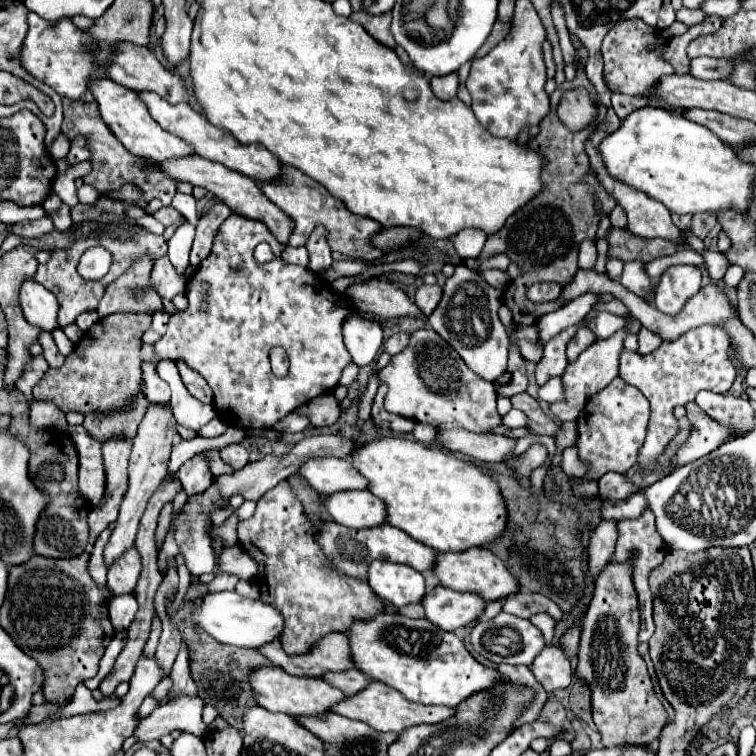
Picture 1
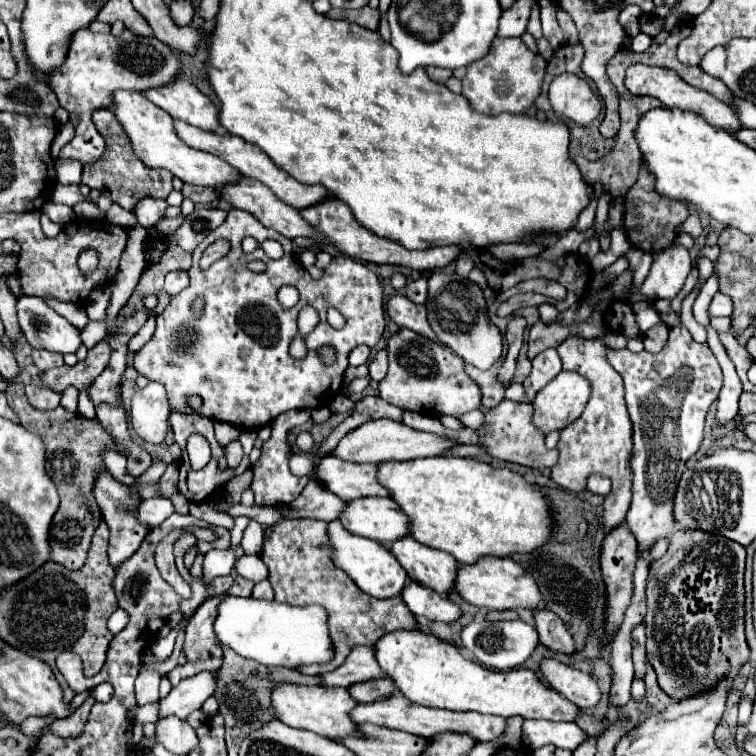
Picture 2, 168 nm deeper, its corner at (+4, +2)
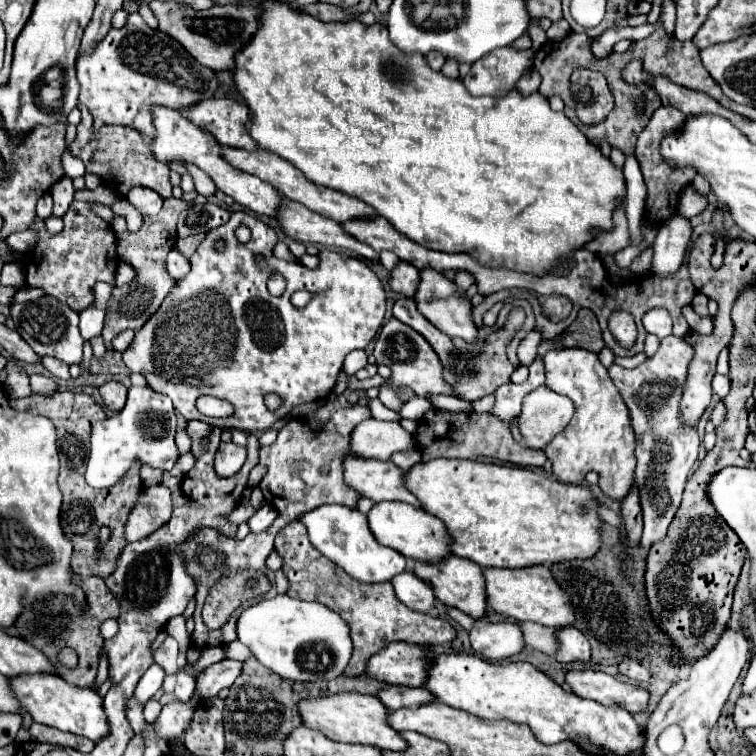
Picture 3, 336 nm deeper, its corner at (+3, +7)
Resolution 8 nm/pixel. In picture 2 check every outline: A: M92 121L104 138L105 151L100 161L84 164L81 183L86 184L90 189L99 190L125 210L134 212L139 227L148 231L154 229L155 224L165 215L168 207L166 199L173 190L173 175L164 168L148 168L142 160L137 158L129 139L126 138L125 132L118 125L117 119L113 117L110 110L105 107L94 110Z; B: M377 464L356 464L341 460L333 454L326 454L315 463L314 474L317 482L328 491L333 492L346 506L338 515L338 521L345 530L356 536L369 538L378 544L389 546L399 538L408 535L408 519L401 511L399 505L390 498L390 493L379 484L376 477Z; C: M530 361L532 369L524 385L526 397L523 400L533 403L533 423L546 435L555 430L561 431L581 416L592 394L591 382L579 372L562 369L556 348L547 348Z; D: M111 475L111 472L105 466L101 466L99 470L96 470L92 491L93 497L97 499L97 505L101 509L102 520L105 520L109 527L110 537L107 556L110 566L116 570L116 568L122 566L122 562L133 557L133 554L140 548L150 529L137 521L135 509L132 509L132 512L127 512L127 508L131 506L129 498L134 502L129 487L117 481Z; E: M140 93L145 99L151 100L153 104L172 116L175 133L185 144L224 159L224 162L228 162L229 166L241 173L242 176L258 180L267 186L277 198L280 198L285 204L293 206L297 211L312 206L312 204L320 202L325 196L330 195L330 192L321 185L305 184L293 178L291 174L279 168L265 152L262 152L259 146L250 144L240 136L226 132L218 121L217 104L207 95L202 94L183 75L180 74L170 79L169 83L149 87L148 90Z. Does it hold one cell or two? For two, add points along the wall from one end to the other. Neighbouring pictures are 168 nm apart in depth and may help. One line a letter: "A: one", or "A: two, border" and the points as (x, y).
A: two, border (165, 199), (150, 196), (144, 197), (133, 207), (133, 210)
B: two, border (389, 497), (367, 495), (355, 497), (346, 502)
C: two, border (562, 371), (553, 377), (533, 397), (532, 402)
D: one
E: two, border (172, 117), (184, 119), (192, 125), (203, 129), (218, 132), (225, 131)

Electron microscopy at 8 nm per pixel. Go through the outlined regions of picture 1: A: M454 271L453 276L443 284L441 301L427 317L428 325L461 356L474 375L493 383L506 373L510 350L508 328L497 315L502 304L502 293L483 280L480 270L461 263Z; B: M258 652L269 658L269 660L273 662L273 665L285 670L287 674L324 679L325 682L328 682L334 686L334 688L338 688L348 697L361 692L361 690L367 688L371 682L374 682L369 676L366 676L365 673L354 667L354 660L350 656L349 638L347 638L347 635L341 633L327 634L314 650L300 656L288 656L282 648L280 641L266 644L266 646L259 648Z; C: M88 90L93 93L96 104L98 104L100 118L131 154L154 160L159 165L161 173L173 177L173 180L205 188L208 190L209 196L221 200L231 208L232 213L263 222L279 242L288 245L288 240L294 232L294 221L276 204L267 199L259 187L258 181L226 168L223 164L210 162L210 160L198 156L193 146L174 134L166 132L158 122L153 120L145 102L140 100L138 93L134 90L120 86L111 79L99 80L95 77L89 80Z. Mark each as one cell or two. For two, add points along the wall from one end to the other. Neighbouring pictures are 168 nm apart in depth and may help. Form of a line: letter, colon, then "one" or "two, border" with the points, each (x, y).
A: one
B: two, border (354, 667), (344, 671), (329, 671), (324, 678)
C: two, border (196, 153), (184, 157), (166, 159), (159, 165)

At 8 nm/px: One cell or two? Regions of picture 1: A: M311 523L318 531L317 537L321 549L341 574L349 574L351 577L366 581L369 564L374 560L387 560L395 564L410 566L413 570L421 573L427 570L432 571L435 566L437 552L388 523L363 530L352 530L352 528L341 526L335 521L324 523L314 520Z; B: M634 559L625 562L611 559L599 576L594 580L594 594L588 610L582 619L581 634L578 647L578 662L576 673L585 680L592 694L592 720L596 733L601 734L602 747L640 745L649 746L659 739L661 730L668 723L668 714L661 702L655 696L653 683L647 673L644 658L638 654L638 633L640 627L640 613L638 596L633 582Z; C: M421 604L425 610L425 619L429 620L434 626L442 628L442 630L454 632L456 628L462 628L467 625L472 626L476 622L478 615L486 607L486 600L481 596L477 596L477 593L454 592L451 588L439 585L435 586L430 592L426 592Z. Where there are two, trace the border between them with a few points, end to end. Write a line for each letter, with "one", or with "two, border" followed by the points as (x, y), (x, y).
A: one
B: one
C: one

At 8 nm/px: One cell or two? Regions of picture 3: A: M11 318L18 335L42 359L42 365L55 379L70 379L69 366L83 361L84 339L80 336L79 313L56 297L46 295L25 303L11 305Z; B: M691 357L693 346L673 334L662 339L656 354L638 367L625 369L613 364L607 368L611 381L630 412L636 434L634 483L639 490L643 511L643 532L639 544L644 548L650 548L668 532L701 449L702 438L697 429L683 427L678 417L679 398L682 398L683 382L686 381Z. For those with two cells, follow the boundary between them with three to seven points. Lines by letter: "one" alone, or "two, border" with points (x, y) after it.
A: two, border (40, 357), (54, 356), (68, 366)
B: one

